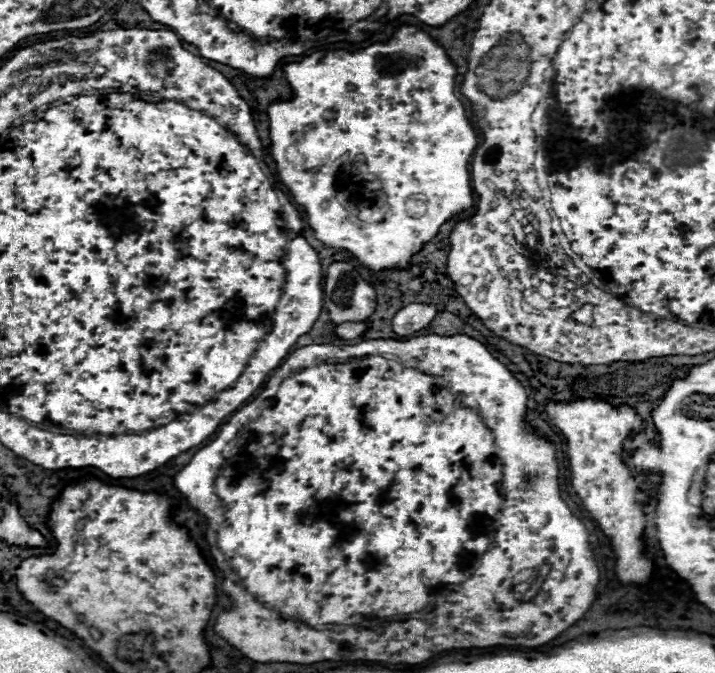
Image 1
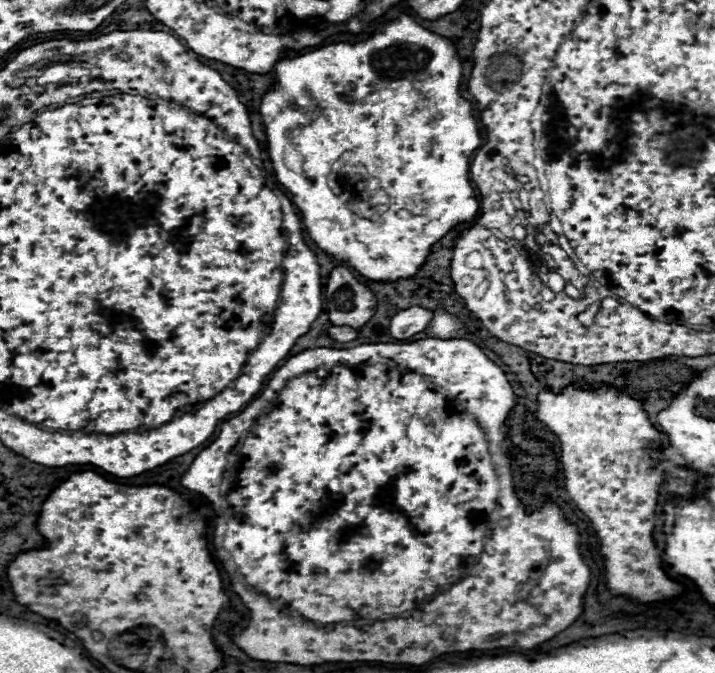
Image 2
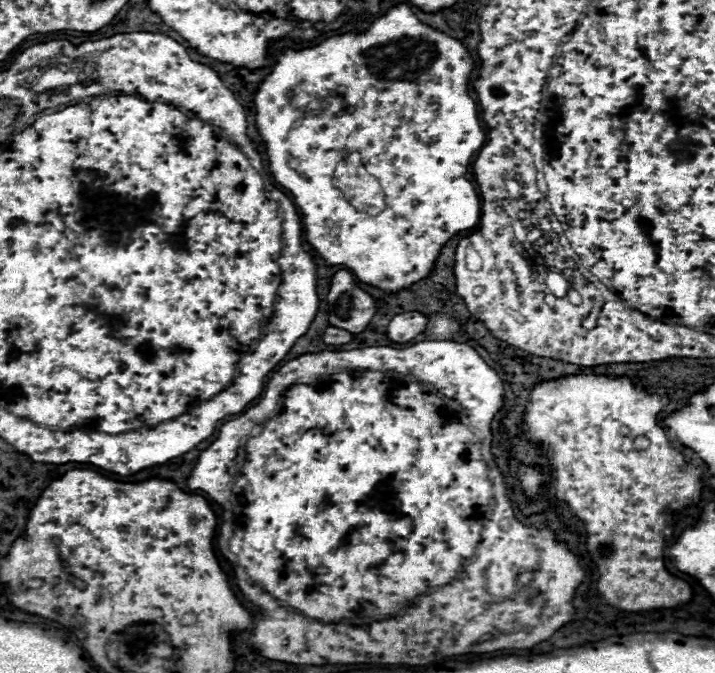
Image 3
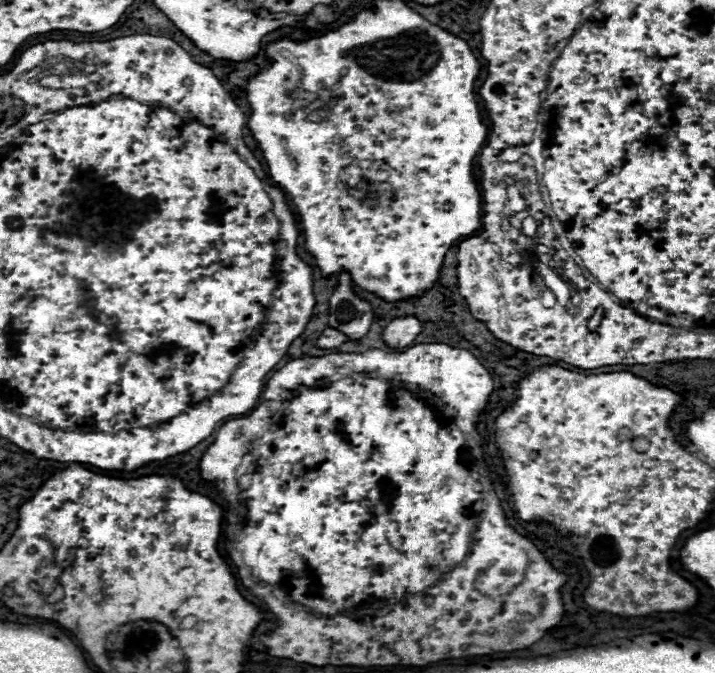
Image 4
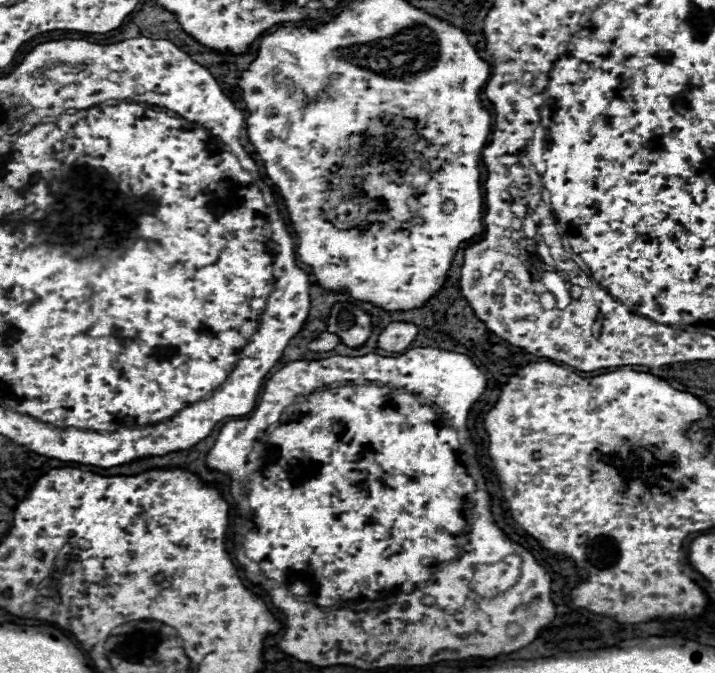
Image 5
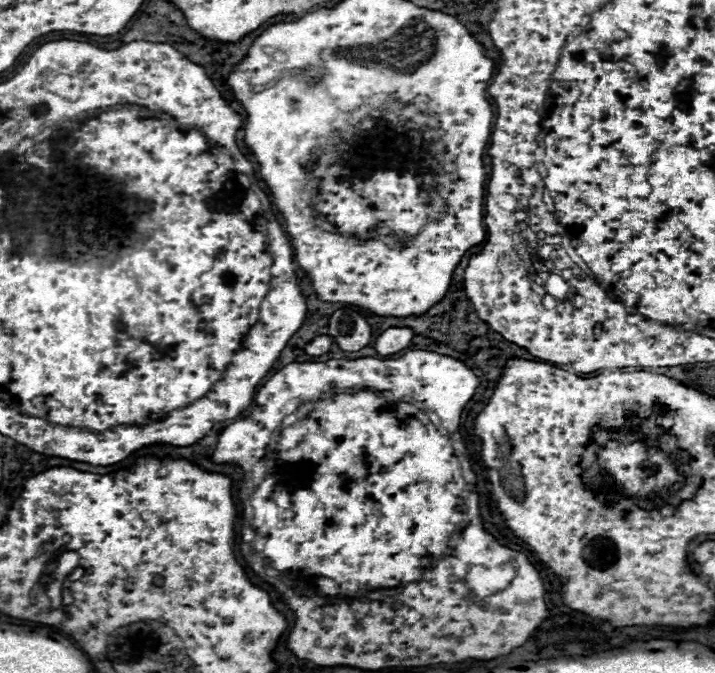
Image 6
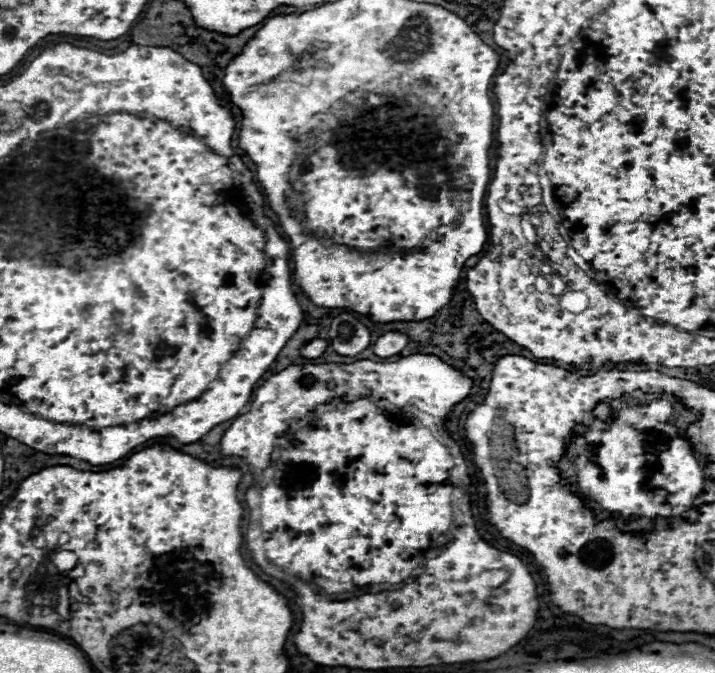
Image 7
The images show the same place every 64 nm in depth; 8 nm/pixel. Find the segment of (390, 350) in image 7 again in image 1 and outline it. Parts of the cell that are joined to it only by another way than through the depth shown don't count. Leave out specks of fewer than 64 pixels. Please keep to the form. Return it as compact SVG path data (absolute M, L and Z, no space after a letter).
M408 304L406 308L398 310L392 318L392 330L396 336L410 336L422 328L426 328L434 316L436 316L434 306L426 304Z

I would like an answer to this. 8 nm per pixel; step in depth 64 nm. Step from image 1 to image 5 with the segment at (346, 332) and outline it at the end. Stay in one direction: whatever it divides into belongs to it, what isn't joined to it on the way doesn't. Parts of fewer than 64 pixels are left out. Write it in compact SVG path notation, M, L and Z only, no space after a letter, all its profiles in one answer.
M322 332L318 338L314 338L308 348L312 352L328 352L332 348L336 348L340 344L340 338L336 334L330 334L330 332Z

